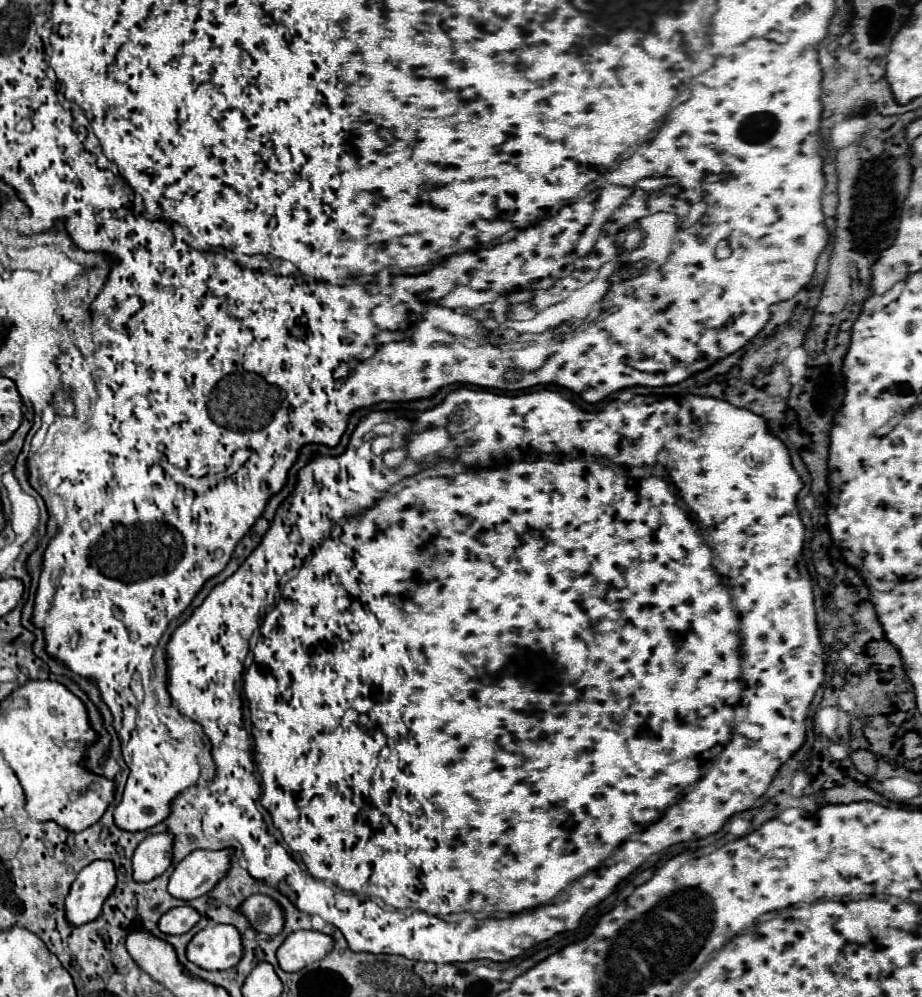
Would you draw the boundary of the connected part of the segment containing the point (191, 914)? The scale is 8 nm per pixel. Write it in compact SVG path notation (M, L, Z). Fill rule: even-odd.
M182 905L182 907L174 907L168 913L164 913L158 925L162 933L180 935L180 933L190 931L198 921L200 921L200 913L190 905Z

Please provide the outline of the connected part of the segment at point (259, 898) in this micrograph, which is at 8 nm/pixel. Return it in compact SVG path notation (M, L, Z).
M260 893L244 901L242 913L246 913L248 921L254 925L258 933L266 933L270 937L282 933L286 923L284 909L272 897L260 895Z

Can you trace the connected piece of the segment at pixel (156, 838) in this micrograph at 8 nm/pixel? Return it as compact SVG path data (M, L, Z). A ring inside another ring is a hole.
M158 833L146 837L132 857L134 879L152 881L154 877L162 875L172 863L172 849L174 849L172 833Z

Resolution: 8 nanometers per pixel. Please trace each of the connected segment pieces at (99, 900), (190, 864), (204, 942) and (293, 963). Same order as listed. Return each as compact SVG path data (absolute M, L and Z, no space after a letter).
M96 859L86 865L70 887L66 897L66 917L72 925L94 921L102 913L104 899L116 885L114 863L108 859Z
M232 847L218 851L210 849L192 851L176 865L174 873L170 875L168 883L170 895L184 901L206 895L230 871L232 855L234 855Z
M208 925L188 943L188 959L204 969L230 969L242 959L242 935L234 925Z
M296 931L278 947L278 963L284 971L300 971L306 965L322 961L334 949L334 937L320 931Z

